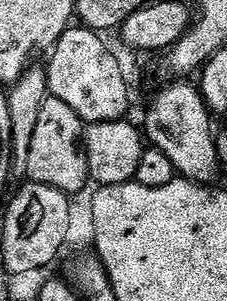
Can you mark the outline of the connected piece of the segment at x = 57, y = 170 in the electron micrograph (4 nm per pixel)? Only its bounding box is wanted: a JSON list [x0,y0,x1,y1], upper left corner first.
[27,96,89,194]

